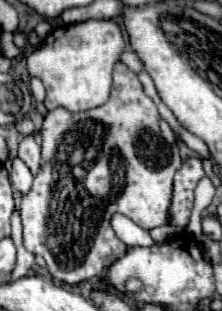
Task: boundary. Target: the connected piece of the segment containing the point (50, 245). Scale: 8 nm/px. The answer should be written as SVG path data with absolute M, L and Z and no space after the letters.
M118 61L112 73L112 95L108 103L80 113L64 111L64 107L46 113L42 123L40 175L34 177L32 191L22 195L20 203L24 247L44 257L50 275L64 283L80 283L78 275L100 275L106 269L106 259L110 259L112 265L128 249L112 231L110 217L122 213L132 221L148 223L148 231L166 225L172 199L172 177L180 165L182 159L172 127L160 117L154 101L144 93L138 75Z

